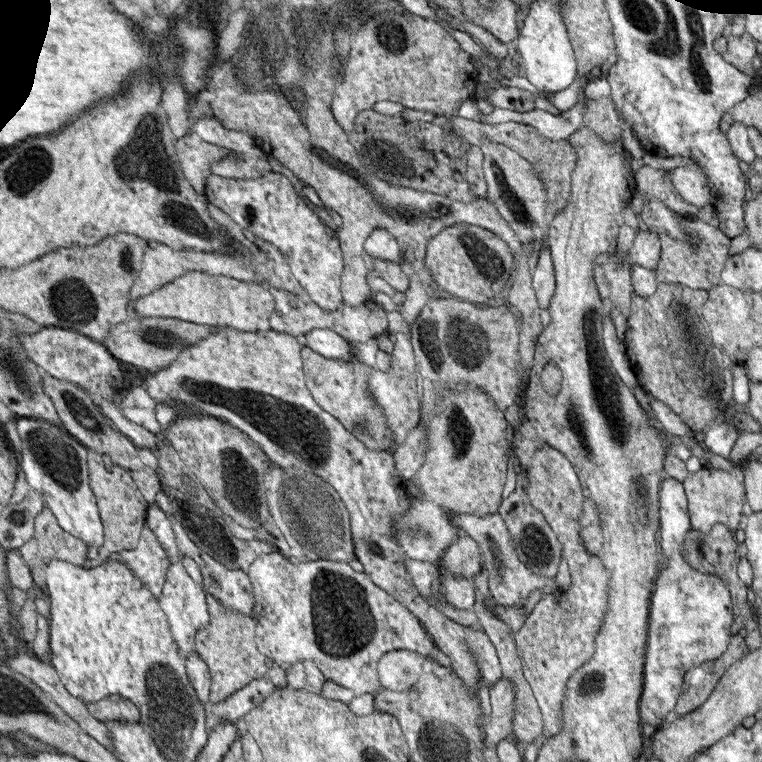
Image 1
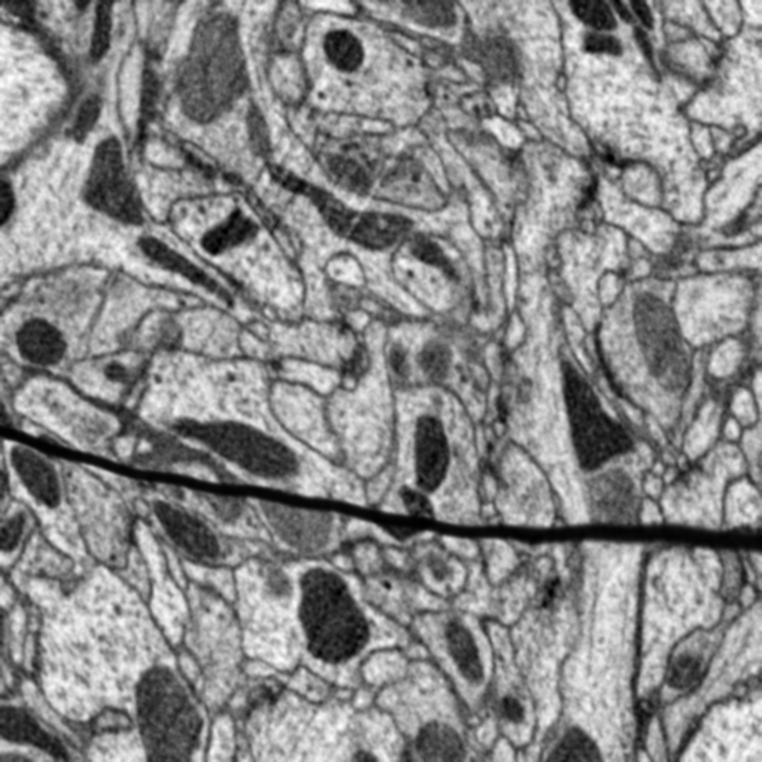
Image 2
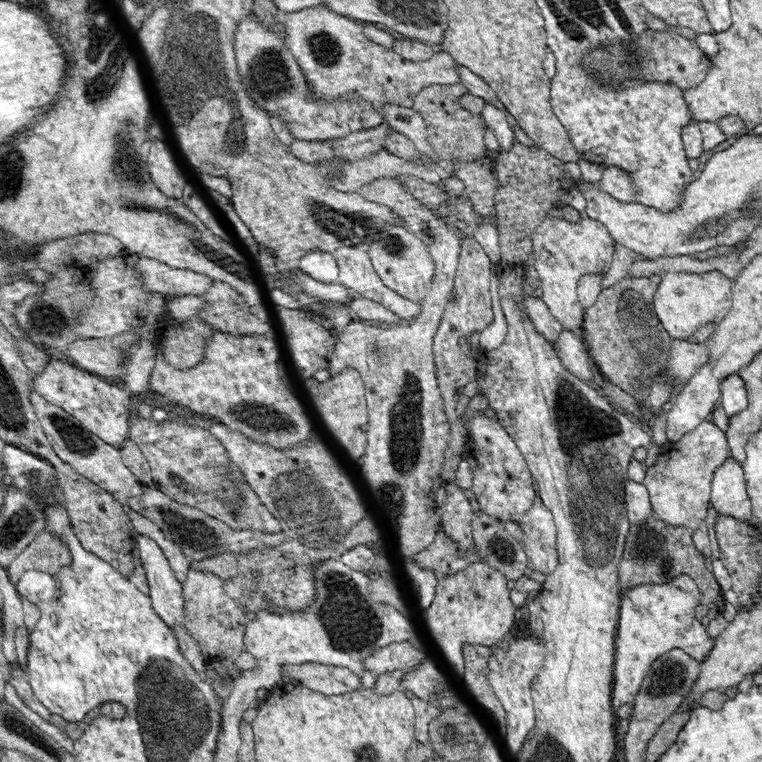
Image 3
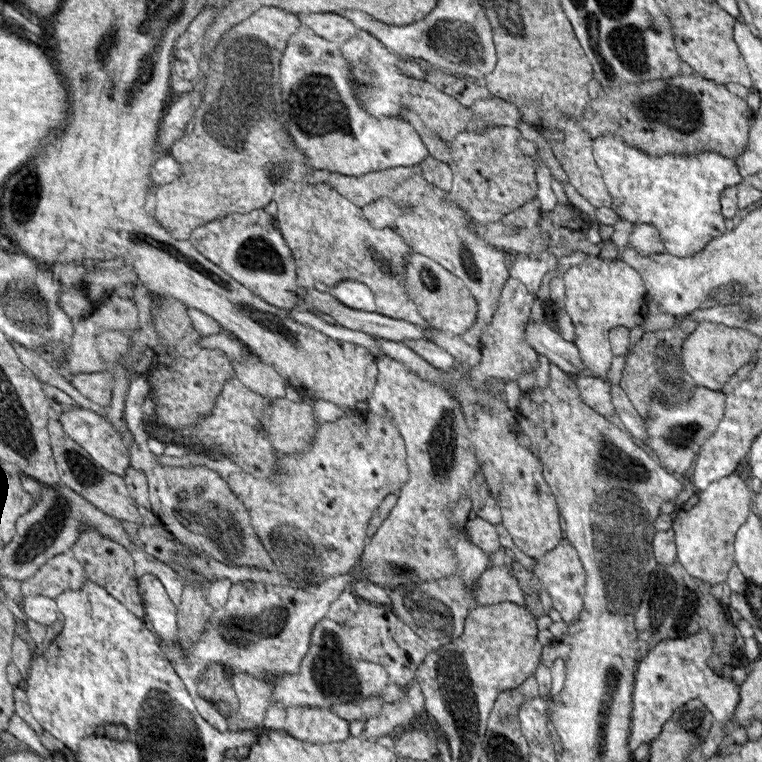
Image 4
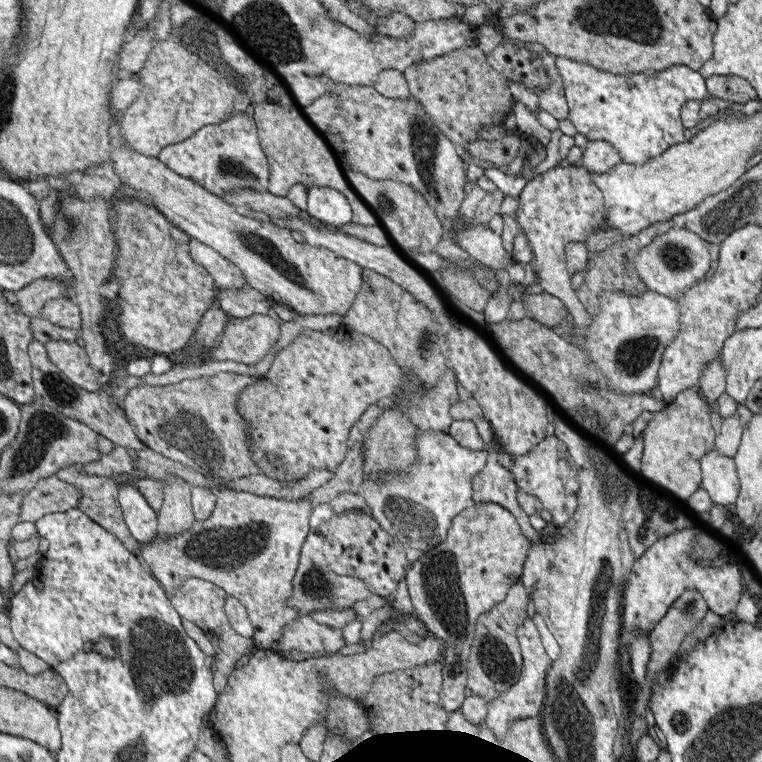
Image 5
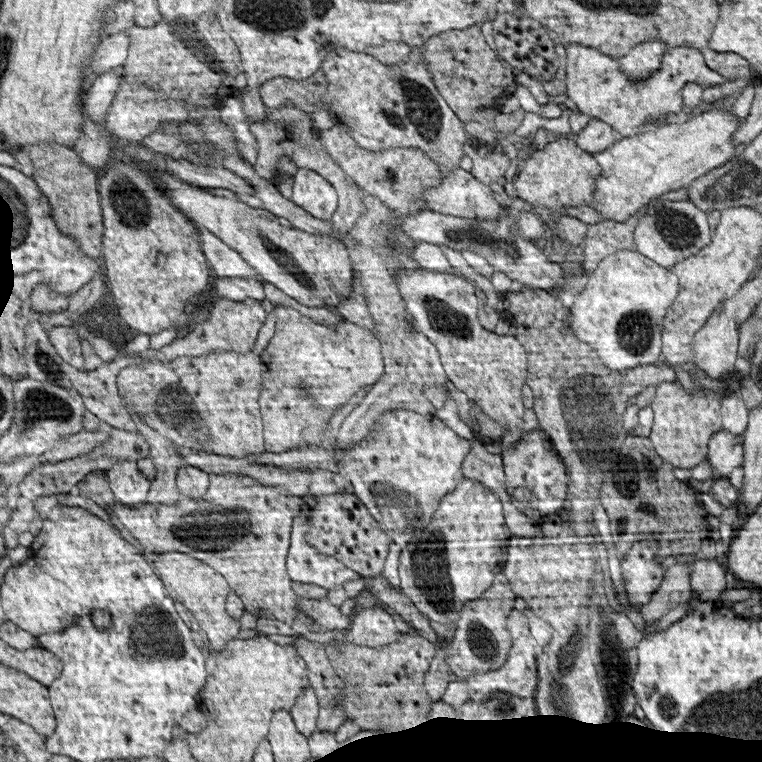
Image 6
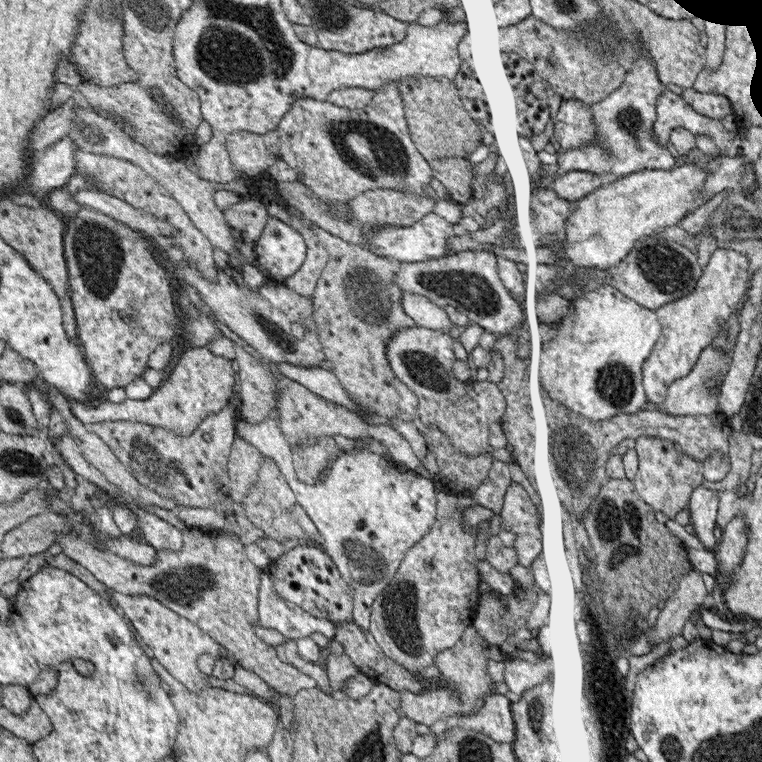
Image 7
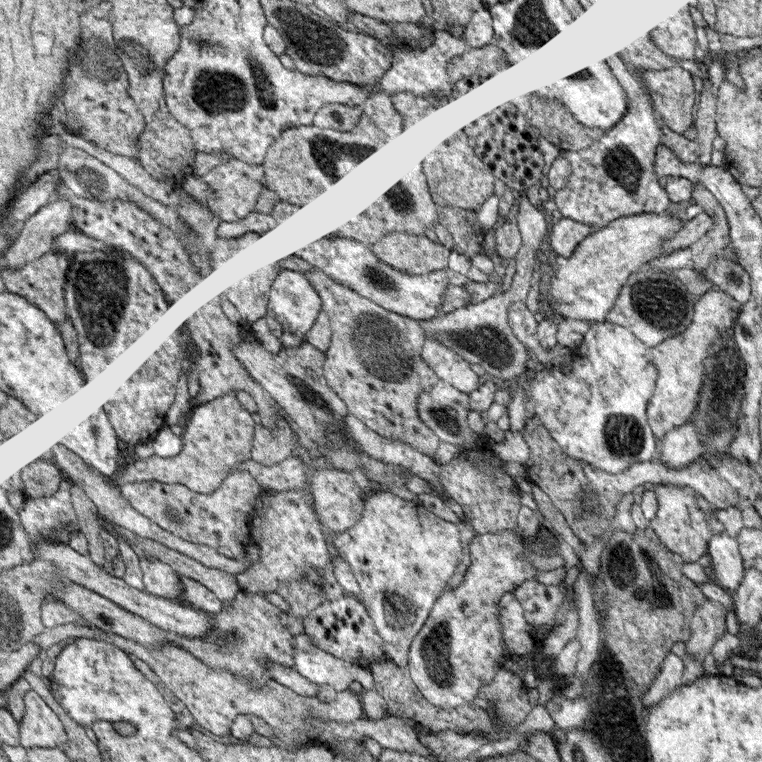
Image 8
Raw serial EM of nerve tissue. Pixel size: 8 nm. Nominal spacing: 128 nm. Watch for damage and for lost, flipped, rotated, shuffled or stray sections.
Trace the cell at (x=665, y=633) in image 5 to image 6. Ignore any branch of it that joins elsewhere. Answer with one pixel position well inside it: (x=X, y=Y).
(x=676, y=591)

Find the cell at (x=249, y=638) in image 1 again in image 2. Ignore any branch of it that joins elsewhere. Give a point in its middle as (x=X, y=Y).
(x=213, y=635)

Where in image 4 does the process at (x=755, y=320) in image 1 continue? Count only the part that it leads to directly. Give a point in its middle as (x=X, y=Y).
(x=711, y=355)

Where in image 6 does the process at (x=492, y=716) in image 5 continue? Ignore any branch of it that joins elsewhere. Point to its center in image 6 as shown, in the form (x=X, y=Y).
(x=517, y=677)

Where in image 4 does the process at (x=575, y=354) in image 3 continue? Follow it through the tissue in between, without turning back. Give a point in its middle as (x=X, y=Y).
(x=596, y=393)

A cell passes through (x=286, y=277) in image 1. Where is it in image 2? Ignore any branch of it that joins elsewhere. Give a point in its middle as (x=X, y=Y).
(x=127, y=300)

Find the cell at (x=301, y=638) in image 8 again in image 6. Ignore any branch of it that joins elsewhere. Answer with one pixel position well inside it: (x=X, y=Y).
(x=307, y=566)

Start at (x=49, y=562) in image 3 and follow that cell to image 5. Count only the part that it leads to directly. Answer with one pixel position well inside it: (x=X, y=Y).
(x=52, y=495)

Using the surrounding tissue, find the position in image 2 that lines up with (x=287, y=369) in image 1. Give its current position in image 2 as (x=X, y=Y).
(x=266, y=402)

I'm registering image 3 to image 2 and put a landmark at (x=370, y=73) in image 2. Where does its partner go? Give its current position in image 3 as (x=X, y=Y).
(x=360, y=75)

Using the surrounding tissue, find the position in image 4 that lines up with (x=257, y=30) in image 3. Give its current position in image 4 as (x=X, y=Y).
(x=315, y=64)

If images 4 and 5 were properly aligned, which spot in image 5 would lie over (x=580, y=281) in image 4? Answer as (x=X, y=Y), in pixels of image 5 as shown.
(x=548, y=200)

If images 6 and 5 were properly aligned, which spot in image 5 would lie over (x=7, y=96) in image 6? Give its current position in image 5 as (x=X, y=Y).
(x=10, y=109)

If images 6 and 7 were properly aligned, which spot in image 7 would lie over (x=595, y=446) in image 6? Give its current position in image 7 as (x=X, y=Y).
(x=590, y=495)

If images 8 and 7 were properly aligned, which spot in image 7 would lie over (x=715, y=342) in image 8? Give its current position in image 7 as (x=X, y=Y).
(x=710, y=305)

